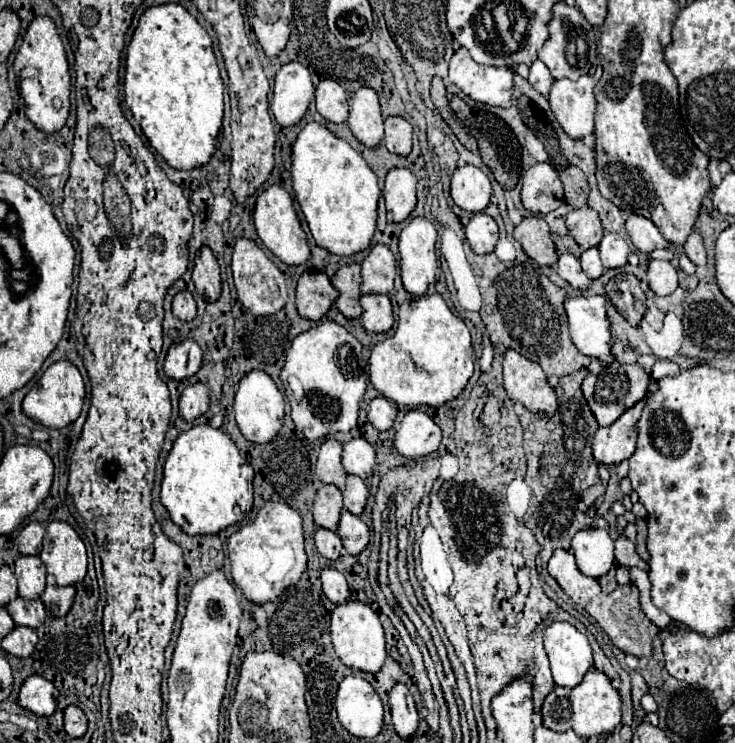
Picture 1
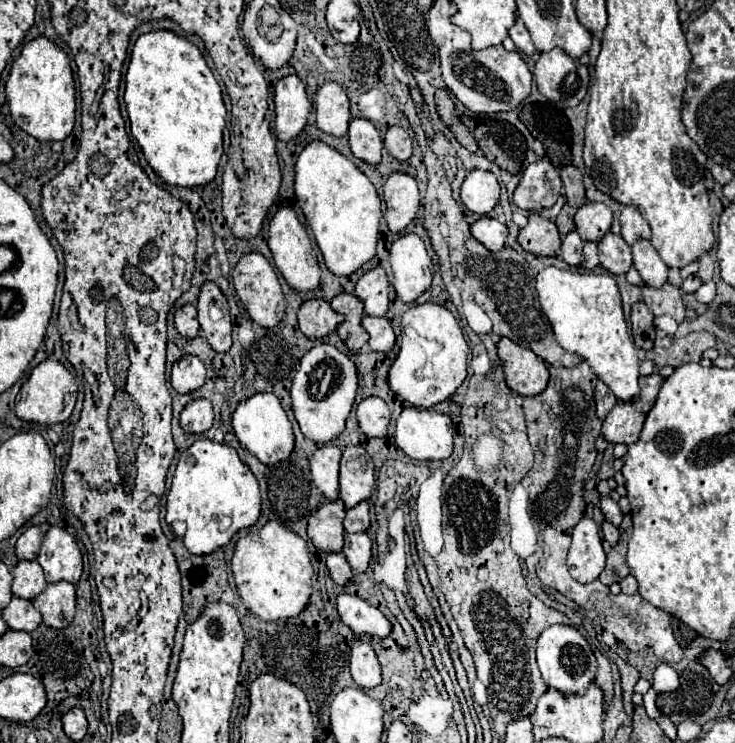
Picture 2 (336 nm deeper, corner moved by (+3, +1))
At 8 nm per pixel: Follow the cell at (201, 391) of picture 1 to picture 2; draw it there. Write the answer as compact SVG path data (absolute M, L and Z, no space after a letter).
M195 399L185 405L179 417L181 429L185 433L203 433L213 423L213 407L207 399Z

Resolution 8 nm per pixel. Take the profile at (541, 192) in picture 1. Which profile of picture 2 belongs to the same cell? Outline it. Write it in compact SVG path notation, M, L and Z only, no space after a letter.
M539 159L521 173L521 181L513 193L513 203L525 211L541 211L553 207L561 195L563 185L559 173L549 159Z

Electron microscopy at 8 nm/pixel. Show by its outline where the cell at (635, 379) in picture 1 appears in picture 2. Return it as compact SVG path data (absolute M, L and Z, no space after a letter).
M597 381L597 387L595 387L595 403L597 403L597 417L601 421L607 417L607 413L617 403L617 397L609 391L609 387L603 381Z

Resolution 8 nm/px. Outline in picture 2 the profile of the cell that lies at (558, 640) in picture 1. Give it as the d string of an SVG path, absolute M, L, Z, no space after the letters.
M569 625L547 627L539 635L535 649L537 649L537 665L541 669L545 683L551 689L571 695L571 693L585 691L585 687L589 687L589 683L593 683L595 673L597 673L597 661L595 661L595 655L591 651L589 643L575 627L569 627Z

